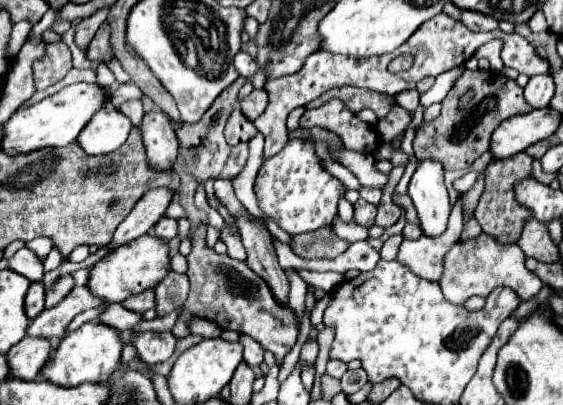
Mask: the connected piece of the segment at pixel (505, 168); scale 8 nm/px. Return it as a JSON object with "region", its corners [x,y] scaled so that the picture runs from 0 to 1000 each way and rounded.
{"region":[[[922,375],[908,390],[897,395],[879,395],[869,405],[869,425],[863,425],[861,437],[861,474],[840,523],[844,543],[854,553],[858,573],[876,583],[886,602],[918,602],[929,558],[936,543],[947,538],[947,528],[940,523],[940,514],[925,514],[925,504],[918,504],[918,489],[911,472],[913,457],[918,444],[947,432],[943,420],[943,385],[933,385],[933,375]]]}

